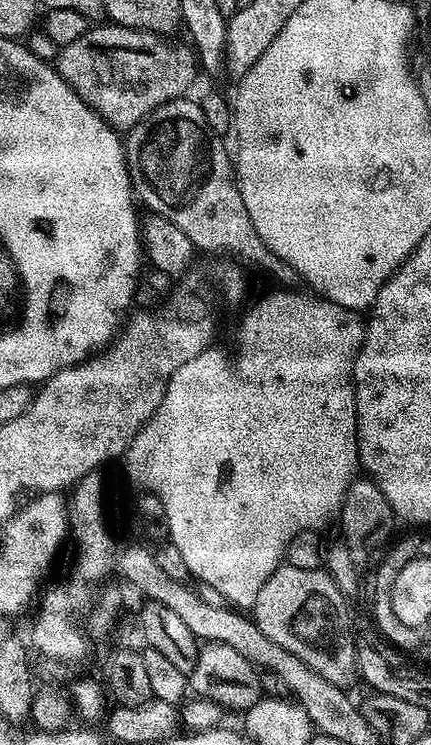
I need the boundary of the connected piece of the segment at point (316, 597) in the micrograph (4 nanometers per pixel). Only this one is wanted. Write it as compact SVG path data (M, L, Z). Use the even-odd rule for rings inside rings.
M281 563L280 567L266 578L262 590L258 590L258 598L250 609L251 619L255 620L258 630L270 642L278 642L282 650L290 650L294 658L302 658L310 670L318 670L326 682L334 682L334 686L348 690L352 683L357 683L356 646L357 641L352 638L352 624L348 621L348 606L345 596L338 590L338 586L327 571L315 568L314 570L298 570L298 566Z

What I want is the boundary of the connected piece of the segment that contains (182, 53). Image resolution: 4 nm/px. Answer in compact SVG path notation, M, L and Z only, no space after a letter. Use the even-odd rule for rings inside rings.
M104 22L101 28L89 27L82 38L63 45L56 56L54 67L83 100L102 117L107 124L117 130L127 130L143 122L155 108L166 102L179 100L196 80L198 61L196 53L187 43L171 44L171 39L154 32L144 32L140 28L123 28L121 24Z

